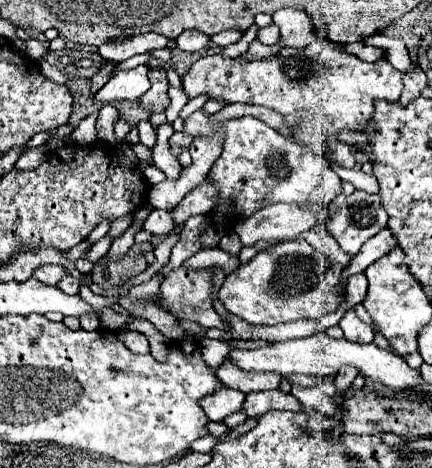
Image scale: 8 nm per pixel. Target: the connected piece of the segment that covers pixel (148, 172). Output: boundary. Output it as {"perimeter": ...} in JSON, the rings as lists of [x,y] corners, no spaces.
{"perimeter":[[[150,164],[150,166],[144,168],[144,178],[146,178],[150,184],[158,184],[158,182],[166,180],[166,174],[164,174],[160,168],[156,168],[154,164]]]}

